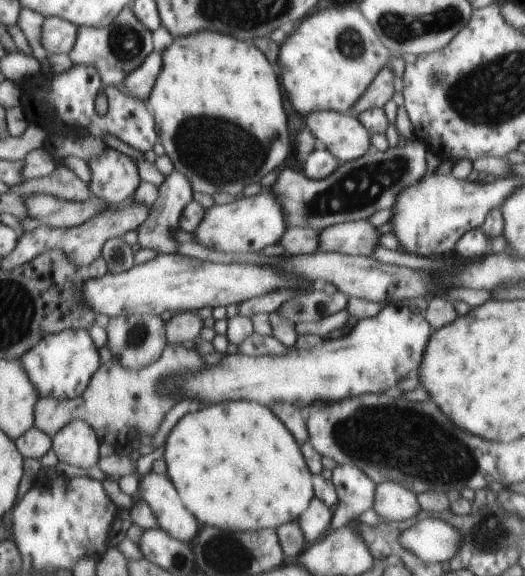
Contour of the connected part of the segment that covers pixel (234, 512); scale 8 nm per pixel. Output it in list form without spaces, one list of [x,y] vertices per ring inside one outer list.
[[[224,401],[200,406],[181,417],[165,439],[165,477],[179,485],[183,505],[199,517],[199,527],[211,526],[233,531],[255,531],[295,522],[306,511],[313,497],[313,475],[301,457],[297,439],[263,405],[254,401]]]

